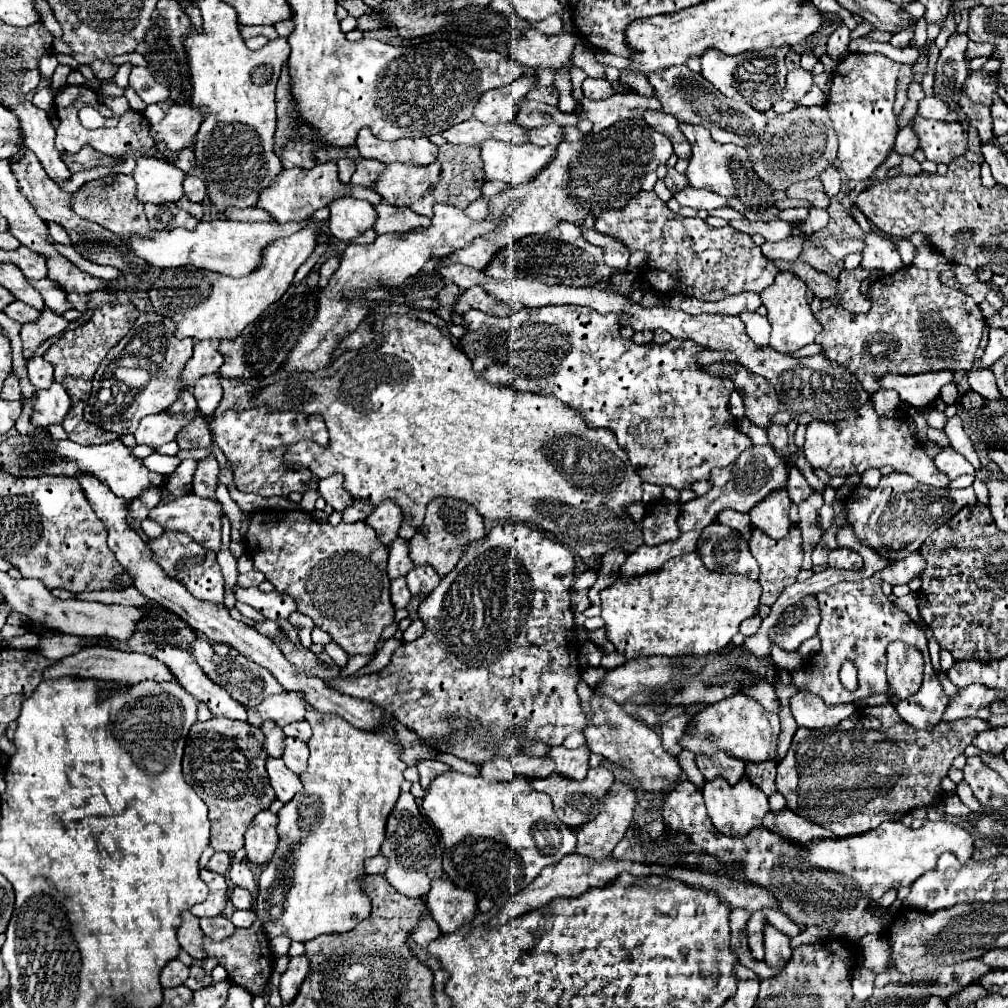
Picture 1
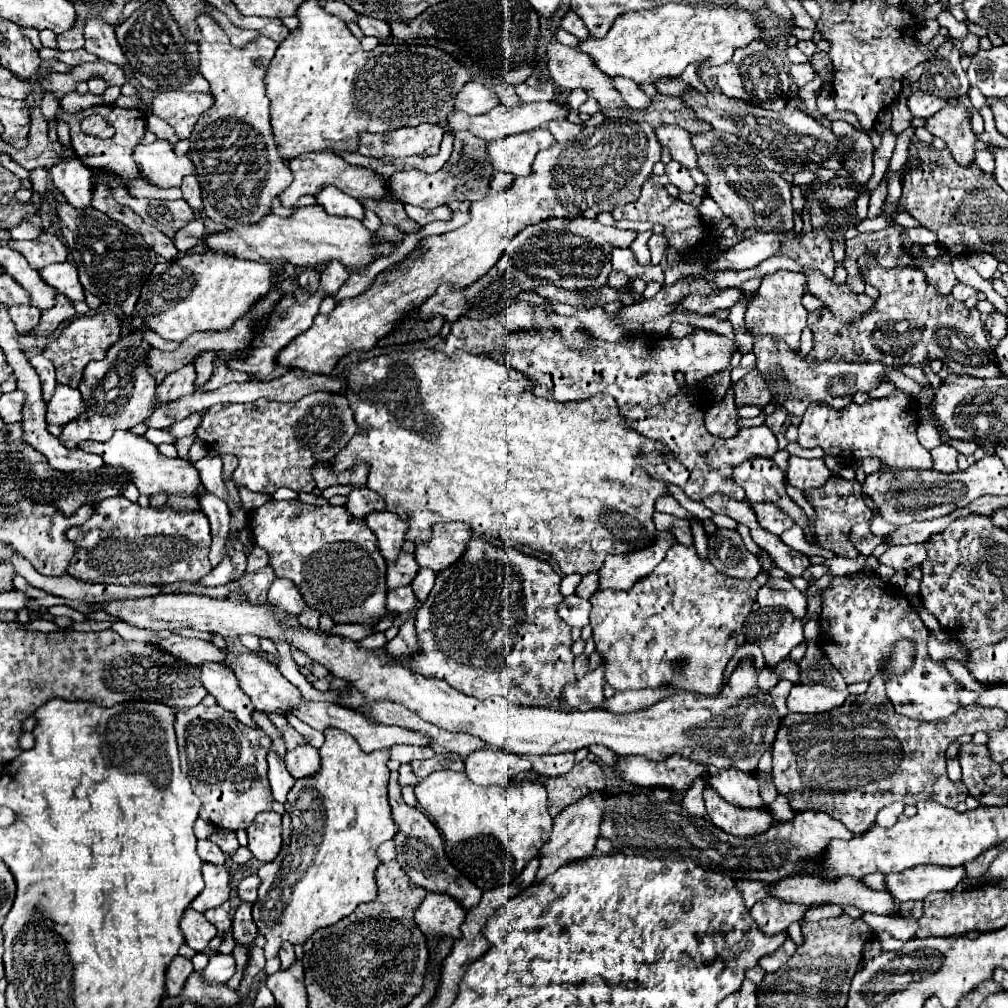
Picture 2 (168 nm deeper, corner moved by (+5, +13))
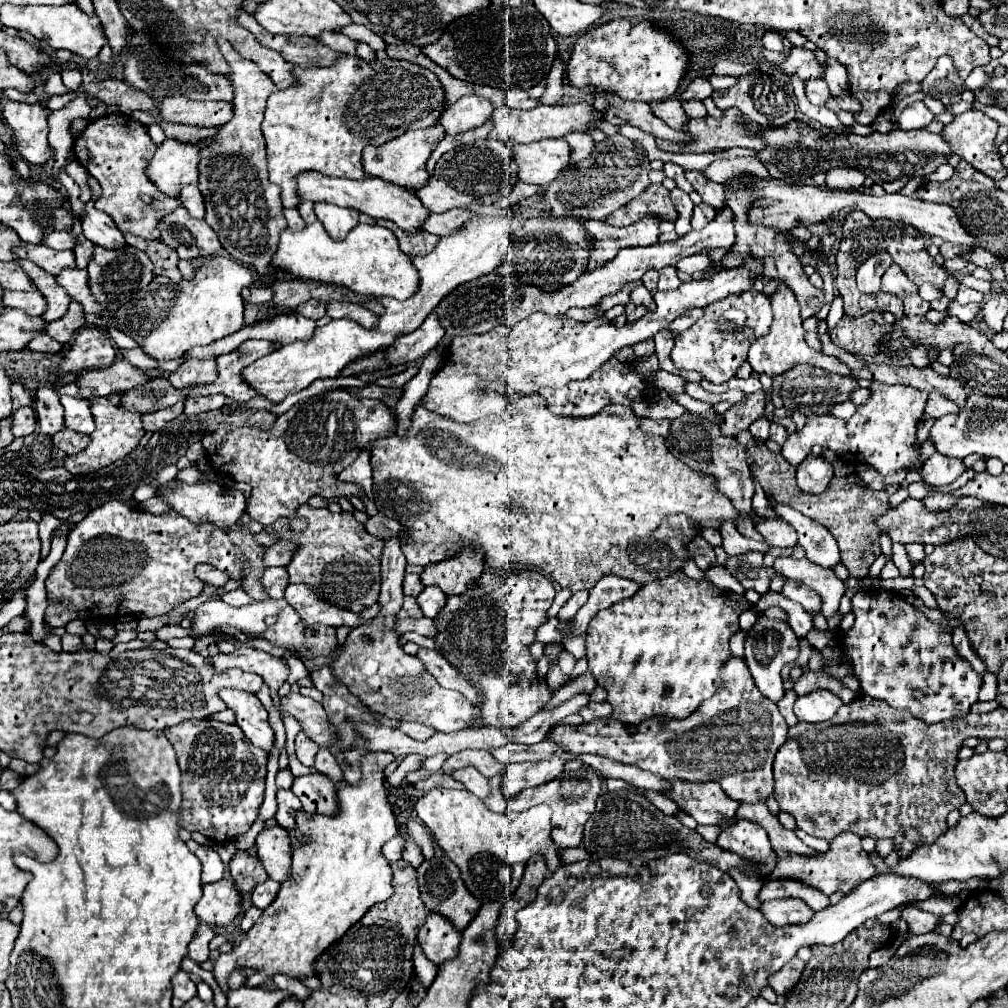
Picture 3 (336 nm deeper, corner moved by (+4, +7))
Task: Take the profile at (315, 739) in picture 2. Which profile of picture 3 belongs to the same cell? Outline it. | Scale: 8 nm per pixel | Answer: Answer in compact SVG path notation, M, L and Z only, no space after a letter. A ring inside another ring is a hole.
M321 748L317 752L317 758L315 758L315 766L313 768L317 772L325 774L327 778L333 778L333 782L341 782L343 780L343 772L341 772L337 760L333 758L333 754L327 748Z

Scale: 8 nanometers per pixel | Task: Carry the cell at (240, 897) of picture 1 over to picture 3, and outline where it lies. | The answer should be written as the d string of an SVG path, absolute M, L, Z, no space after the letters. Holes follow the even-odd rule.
M265 880L263 884L259 884L259 886L255 886L255 890L251 892L251 902L253 902L253 906L257 906L257 908L267 908L271 902L273 902L273 898L277 896L277 890L279 890L279 882L275 882L275 880Z

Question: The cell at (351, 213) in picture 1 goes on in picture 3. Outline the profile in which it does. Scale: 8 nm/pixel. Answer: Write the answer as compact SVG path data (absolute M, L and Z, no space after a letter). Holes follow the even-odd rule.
M319 202L315 204L315 214L321 224L325 224L325 230L333 240L341 240L349 234L351 228L359 224L359 212L351 208L339 208L335 204Z

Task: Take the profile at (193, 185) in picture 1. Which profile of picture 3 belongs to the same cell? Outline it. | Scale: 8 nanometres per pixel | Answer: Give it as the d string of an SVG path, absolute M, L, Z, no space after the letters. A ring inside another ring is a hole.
M185 186L181 190L179 200L183 202L183 206L189 210L189 214L193 218L205 218L205 206L203 206L203 198L197 186Z

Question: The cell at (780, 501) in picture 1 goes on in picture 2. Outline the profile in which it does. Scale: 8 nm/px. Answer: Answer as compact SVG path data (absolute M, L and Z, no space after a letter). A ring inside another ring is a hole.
M760 502L760 504L750 504L760 526L776 536L780 536L784 530L792 528L792 518L784 516L784 512L780 512L780 508L776 508L776 504L768 504L768 502Z

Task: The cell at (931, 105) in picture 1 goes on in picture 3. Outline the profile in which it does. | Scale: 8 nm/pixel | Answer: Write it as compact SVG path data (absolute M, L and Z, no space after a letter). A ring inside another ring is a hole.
M915 102L911 106L907 106L901 116L897 118L897 126L901 130L915 130L915 128L925 128L931 120L933 120L933 112L923 104L923 102Z

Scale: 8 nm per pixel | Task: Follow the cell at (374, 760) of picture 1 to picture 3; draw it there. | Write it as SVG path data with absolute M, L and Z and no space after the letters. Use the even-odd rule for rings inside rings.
M385 752L367 754L361 760L361 768L363 768L361 784L359 786L347 784L343 788L337 788L339 814L335 818L321 816L321 814L307 814L307 812L301 812L297 816L297 828L291 830L289 834L309 836L309 842L293 850L291 878L281 884L281 890L275 902L263 910L257 924L245 934L245 938L229 954L221 954L215 960L213 974L223 992L227 988L227 976L237 968L253 968L253 970L265 968L265 974L269 978L273 978L275 974L285 974L285 976L299 978L299 980L315 976L317 970L313 970L313 962L333 942L337 942L337 938L341 938L355 922L359 922L373 904L383 902L393 894L391 868L389 868L389 862L381 854L383 844L397 834L397 822L395 822L391 806L387 804L387 790L383 786L385 766L389 766L389 762L393 760L395 756L385 754Z

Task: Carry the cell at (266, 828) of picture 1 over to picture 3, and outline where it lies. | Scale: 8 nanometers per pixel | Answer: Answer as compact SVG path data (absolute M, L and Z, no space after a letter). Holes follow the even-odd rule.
M281 826L265 828L259 832L255 844L257 844L257 854L263 862L263 868L267 870L269 878L273 878L277 882L289 880L291 856L293 856L291 854L293 844L291 844L289 832L283 830Z

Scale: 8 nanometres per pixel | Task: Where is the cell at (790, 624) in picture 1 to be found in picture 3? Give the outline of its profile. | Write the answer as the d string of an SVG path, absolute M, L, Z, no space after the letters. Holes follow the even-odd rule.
M761 614L757 618L757 624L749 630L749 636L745 640L745 662L755 680L755 686L771 702L777 704L783 698L785 690L783 690L781 670L783 670L783 666L793 664L797 660L797 656L799 656L799 638L793 634L793 630L789 630L789 624L785 624L781 620L771 620Z

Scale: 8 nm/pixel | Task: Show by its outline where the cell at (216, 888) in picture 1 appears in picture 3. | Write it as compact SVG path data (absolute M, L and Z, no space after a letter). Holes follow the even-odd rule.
M229 878L203 886L203 896L195 906L195 914L209 926L229 926L241 912L241 894Z

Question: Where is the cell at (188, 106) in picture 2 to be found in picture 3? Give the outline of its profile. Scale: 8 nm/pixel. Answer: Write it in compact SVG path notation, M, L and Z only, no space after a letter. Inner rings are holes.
M169 96L161 102L161 118L173 124L221 126L231 116L233 110L227 102L197 102L185 96Z

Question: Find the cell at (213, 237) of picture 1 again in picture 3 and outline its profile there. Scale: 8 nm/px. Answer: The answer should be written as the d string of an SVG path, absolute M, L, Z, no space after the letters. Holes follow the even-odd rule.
M319 220L299 232L287 228L281 232L273 264L277 268L289 270L295 278L337 284L357 294L375 298L391 296L397 300L405 300L413 296L419 286L419 274L413 262L409 262L409 256L399 250L395 234L381 226L357 224L341 242L333 240Z

